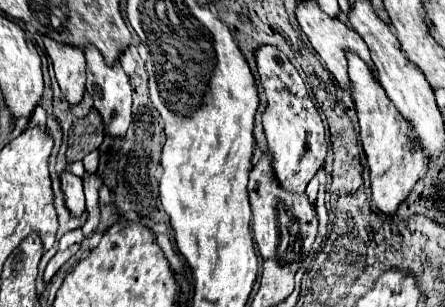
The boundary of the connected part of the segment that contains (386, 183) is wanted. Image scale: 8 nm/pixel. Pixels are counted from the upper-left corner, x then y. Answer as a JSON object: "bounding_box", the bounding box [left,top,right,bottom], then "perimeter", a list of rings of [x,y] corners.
{"bounding_box":[348,52,428,216],"perimeter":[[[348,52],[348,72],[352,80],[352,98],[358,112],[360,140],[370,168],[372,202],[382,214],[392,216],[410,196],[414,184],[426,174],[428,162],[424,160],[424,154],[420,154],[420,150],[410,148],[410,138],[414,136],[410,124],[404,122],[396,106],[388,102],[388,96],[384,94],[384,90],[380,90],[380,84],[372,78],[372,70],[364,66],[358,54]]]}

